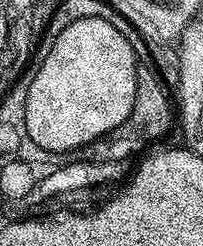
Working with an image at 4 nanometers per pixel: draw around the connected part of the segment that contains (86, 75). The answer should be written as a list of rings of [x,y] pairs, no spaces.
[[[94,16],[76,17],[55,38],[51,49],[42,55],[43,63],[37,66],[37,77],[29,84],[29,96],[25,100],[25,120],[29,123],[31,137],[37,145],[46,147],[47,138],[63,138],[70,148],[87,145],[96,137],[97,131],[91,125],[94,122],[118,124],[129,116],[133,108],[137,57],[128,40],[109,24]]]

